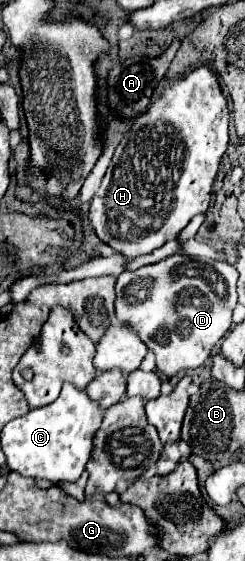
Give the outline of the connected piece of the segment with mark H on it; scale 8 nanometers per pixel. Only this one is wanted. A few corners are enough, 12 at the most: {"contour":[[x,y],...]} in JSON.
{"contour":[[209,67],[133,119],[89,219],[139,257],[205,213],[229,145]]}

